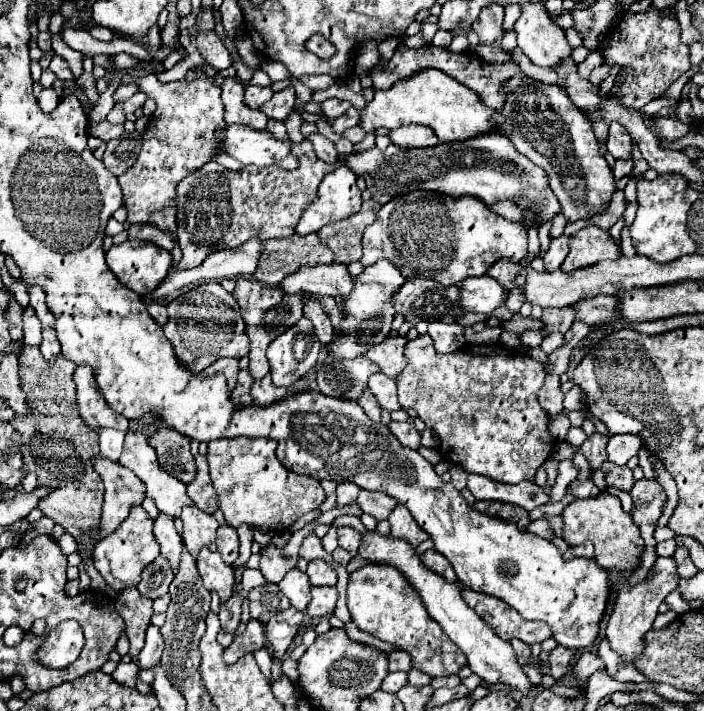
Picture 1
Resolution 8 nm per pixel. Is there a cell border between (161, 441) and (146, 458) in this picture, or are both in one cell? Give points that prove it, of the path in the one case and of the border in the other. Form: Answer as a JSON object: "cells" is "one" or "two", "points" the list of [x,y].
{"cells":"two","points":[[148,438],[150,446],[156,451],[160,466],[168,474],[174,475],[174,478],[181,480],[187,485]]}

